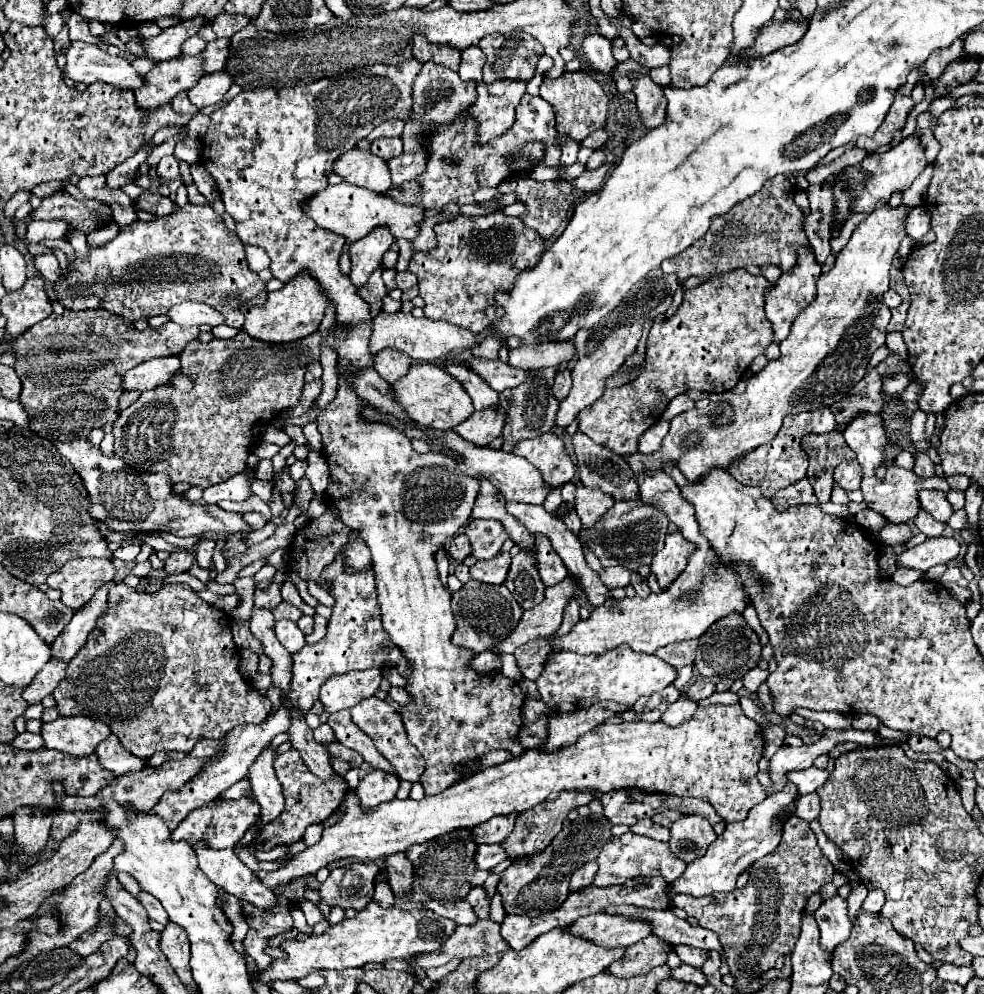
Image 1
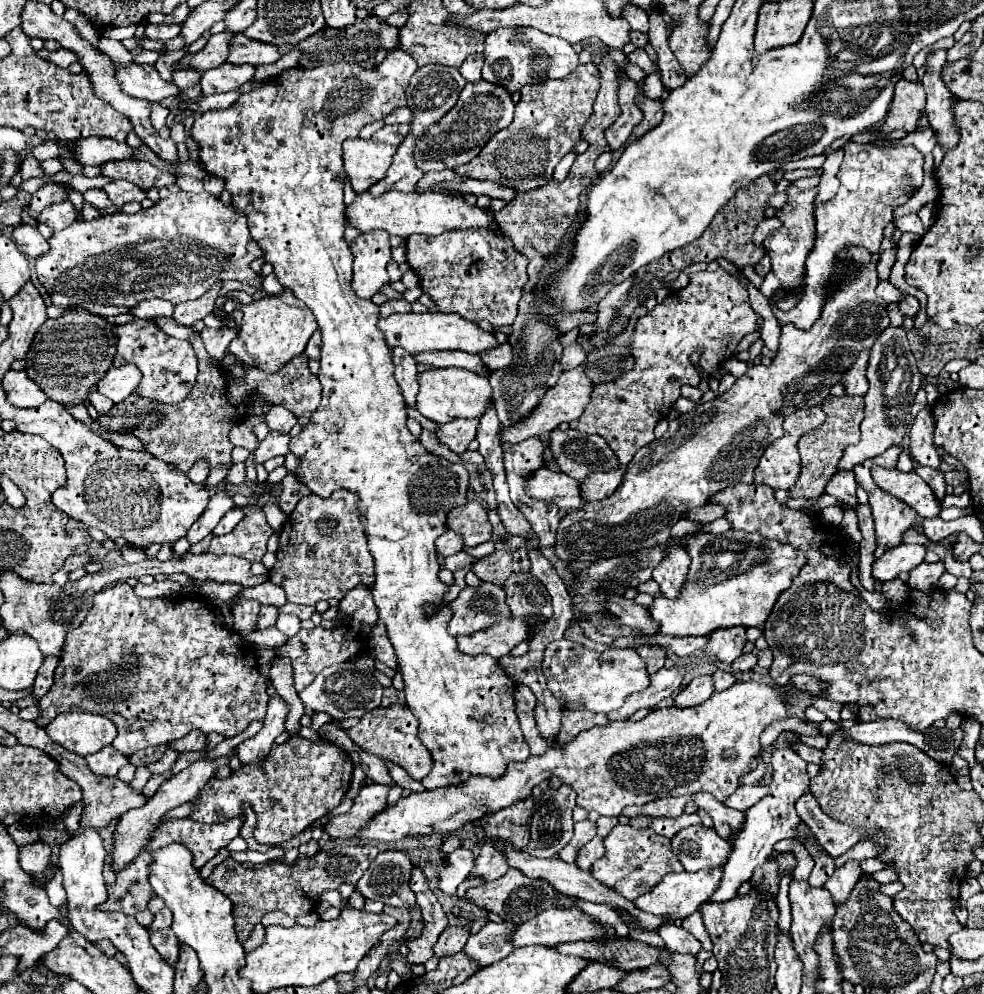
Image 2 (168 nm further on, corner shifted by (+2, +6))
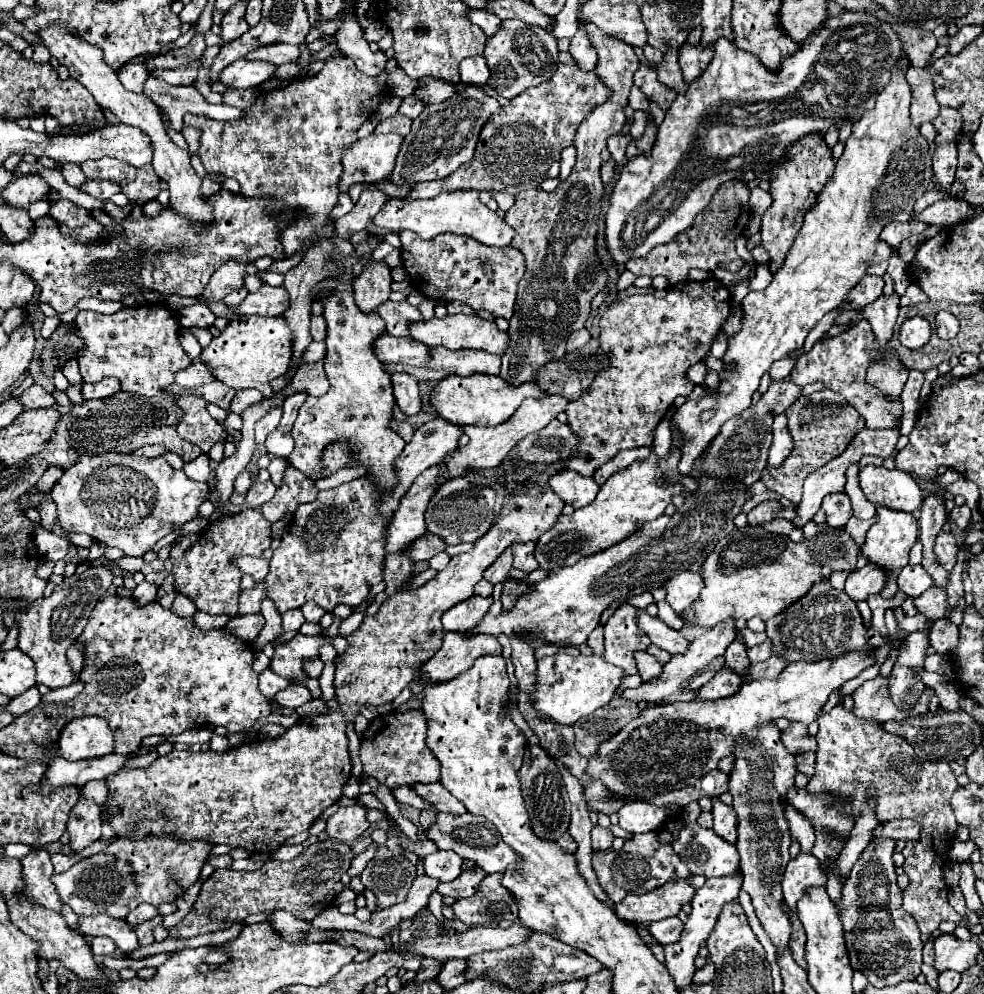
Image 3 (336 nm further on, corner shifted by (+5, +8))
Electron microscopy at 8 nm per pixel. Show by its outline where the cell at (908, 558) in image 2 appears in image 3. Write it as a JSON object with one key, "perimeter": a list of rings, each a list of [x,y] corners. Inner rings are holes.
{"perimeter":[[[865,564],[863,568],[849,572],[845,582],[845,594],[849,594],[853,602],[867,600],[867,596],[879,594],[885,580],[887,580],[885,570],[879,570],[879,566]]]}

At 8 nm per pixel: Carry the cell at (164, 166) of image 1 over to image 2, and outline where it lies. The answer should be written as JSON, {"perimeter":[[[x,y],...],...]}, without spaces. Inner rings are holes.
{"perimeter":[[[178,176],[176,178],[176,184],[180,186],[180,190],[184,192],[202,192],[202,180],[198,178],[192,178],[192,176]]]}

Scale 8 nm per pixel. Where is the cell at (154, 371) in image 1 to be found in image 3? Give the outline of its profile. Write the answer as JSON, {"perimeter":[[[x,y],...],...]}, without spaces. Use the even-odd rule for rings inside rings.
{"perimeter":[[[105,378],[101,382],[95,382],[95,384],[85,384],[81,388],[81,396],[83,400],[91,400],[91,398],[107,398],[111,394],[119,392],[119,382],[117,378]]]}

